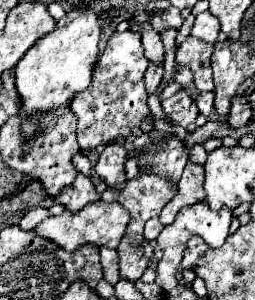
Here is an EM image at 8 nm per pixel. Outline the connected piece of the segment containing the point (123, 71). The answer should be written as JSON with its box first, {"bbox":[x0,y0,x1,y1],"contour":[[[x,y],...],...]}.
{"bbox":[72,30,150,152],"contour":[[[116,30],[112,32],[112,36],[106,42],[106,48],[102,52],[102,56],[98,58],[94,70],[92,70],[92,82],[88,86],[88,90],[80,92],[74,100],[72,100],[72,112],[78,116],[78,144],[82,152],[90,152],[94,150],[98,144],[114,140],[118,136],[128,136],[132,132],[132,128],[140,126],[142,120],[150,114],[148,110],[148,94],[144,90],[144,72],[148,68],[148,58],[144,56],[144,48],[140,42],[140,32],[138,30]]]}

